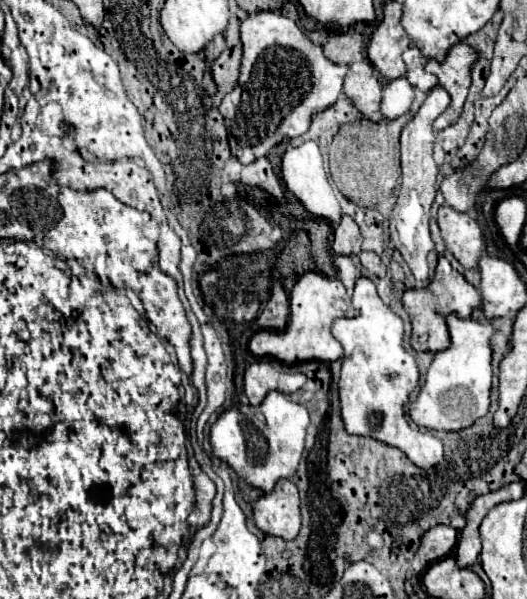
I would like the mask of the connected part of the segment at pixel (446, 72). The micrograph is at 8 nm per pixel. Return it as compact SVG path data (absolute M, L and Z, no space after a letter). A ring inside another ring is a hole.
M457 43L449 49L443 63L427 61L427 71L435 73L439 79L439 85L449 93L451 105L445 109L445 113L435 121L435 131L449 127L461 113L463 101L467 97L469 85L471 85L471 71L469 67L479 59L479 53L469 47L467 43Z

